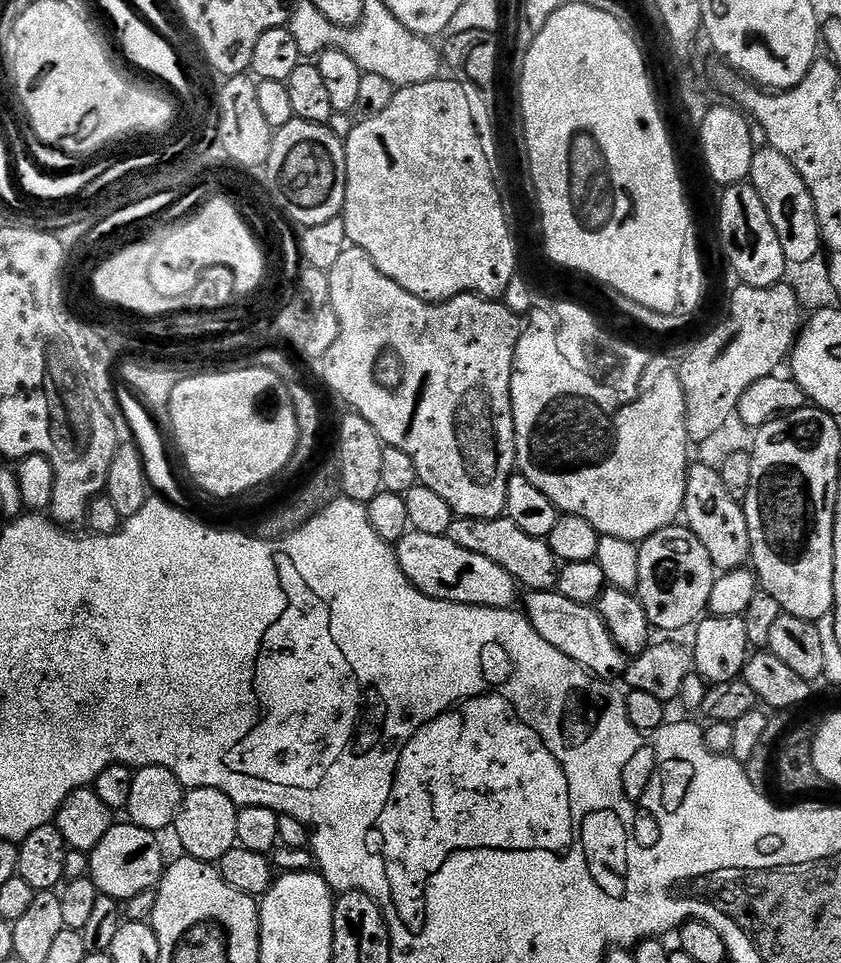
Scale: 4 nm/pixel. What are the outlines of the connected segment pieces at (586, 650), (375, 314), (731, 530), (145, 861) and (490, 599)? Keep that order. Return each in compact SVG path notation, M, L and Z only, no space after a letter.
M559 590L550 592L525 591L522 596L522 611L528 621L554 646L554 650L562 650L566 658L570 658L578 666L585 668L597 678L623 677L626 671L624 651L616 645L606 622L599 611L591 604L570 602Z
M349 246L344 249L342 258L338 258L338 262L334 262L334 266L327 271L328 281L330 282L330 294L328 295L328 302L330 307L334 310L334 314L338 314L338 342L334 342L334 346L330 346L330 350L326 350L322 354L322 361L324 360L324 380L328 383L328 388L336 396L341 396L349 405L347 406L351 411L356 412L362 418L366 418L366 422L370 422L370 426L374 426L374 430L378 434L380 443L389 447L402 450L405 454L410 454L410 458L414 458L414 466L416 467L416 475L419 483L425 484L430 490L434 490L434 494L440 495L445 502L450 502L453 513L456 516L465 516L466 518L482 518L483 520L498 520L505 515L506 512L506 490L508 489L508 479L514 474L516 468L516 431L514 430L514 418L512 417L512 367L514 366L514 354L516 347L520 341L520 334L522 331L522 320L517 313L510 311L503 302L499 299L488 300L485 296L473 296L471 294L466 296L455 296L449 300L442 300L433 302L431 300L423 300L414 294L410 294L406 290L402 290L402 286L398 286L398 282L394 282L390 278L386 278L386 274L382 274L378 270L378 266L374 266L374 262L370 262L370 258L366 254L366 250L355 246Z
M696 463L689 467L682 520L696 535L698 542L706 546L706 554L710 554L710 562L714 562L717 573L733 572L735 568L745 567L749 563L752 543L743 503L730 498L715 467Z
M131 822L113 823L111 830L94 846L88 857L88 876L102 896L125 902L143 891L155 889L164 876L166 863L155 832L139 828Z
M409 530L394 544L394 551L404 577L419 592L430 598L455 604L473 604L479 608L512 608L515 600L517 603L518 585L515 578L506 574L506 570L502 570L502 566L490 562L490 558L482 558L482 554L470 554L470 550L462 550L462 546L458 546L447 535L435 536Z

